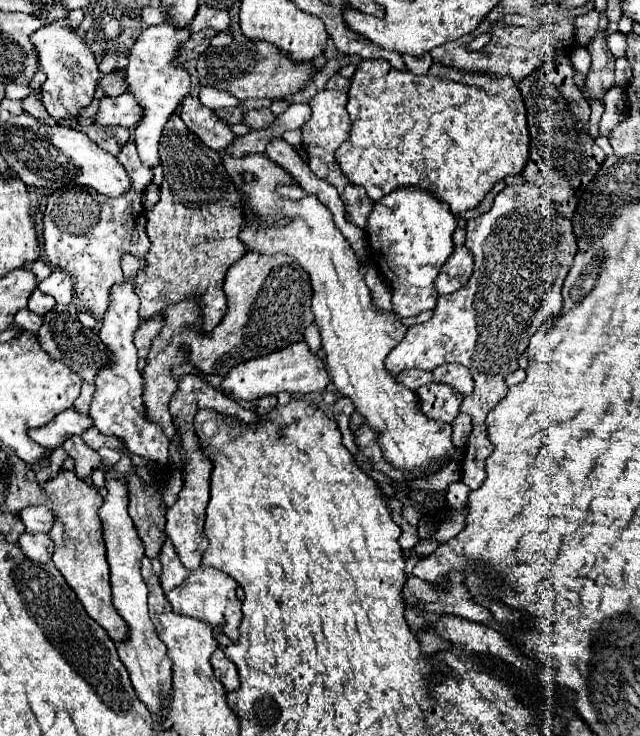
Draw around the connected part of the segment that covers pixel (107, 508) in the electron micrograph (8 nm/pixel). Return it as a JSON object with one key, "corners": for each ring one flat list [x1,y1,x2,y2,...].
{"corners":[[106,479,106,495,104,503,98,511,98,517,102,521,102,533,108,549,108,563,110,563,110,585,112,585,112,603,116,611,122,615,122,619,130,627,130,637,124,643,118,643,118,657,126,665,130,673,130,681,136,689,138,699,154,713,158,715,160,701,170,693,170,677,172,677,172,663,168,657,166,645,160,641,154,623,150,621,148,607,146,607,146,597,148,589,146,583,140,575,140,561,144,557,142,541,136,533,136,527,128,515,128,491,124,481,120,479]]}

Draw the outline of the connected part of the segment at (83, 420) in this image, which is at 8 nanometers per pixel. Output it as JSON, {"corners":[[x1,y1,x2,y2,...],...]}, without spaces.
{"corners":[[74,407,62,411,60,415,56,415,52,419,52,423,40,427,40,429,32,429,30,437,44,445,46,449,56,449,64,443,66,437,70,435,80,435,82,431,92,427,92,417,90,415,80,415]]}

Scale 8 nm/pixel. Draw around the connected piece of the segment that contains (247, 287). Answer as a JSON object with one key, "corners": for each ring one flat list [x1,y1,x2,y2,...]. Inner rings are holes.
{"corners":[[248,251,226,273,226,297,228,313,212,333,200,331,198,303,180,301,168,307,168,313,164,315,164,329,152,343,146,359,148,365,142,371,144,405,150,419,164,429,170,441,174,439,176,429,172,425,172,417,168,415,168,401,178,385,170,373,172,367,188,363,202,373,224,377,242,361,268,355,302,341,306,327,312,323,312,285,308,281,308,273,300,267,300,263,282,253,260,255,256,251],[182,347,188,347,188,353,184,353]]}

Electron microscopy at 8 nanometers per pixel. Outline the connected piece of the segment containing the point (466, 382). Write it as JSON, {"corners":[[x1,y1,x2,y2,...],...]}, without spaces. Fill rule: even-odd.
{"corners":[[456,363,440,365,432,371,432,377,434,377,434,383,450,385,452,389,456,389,462,395,470,395,472,389,474,389,472,375,464,365,456,365]]}

